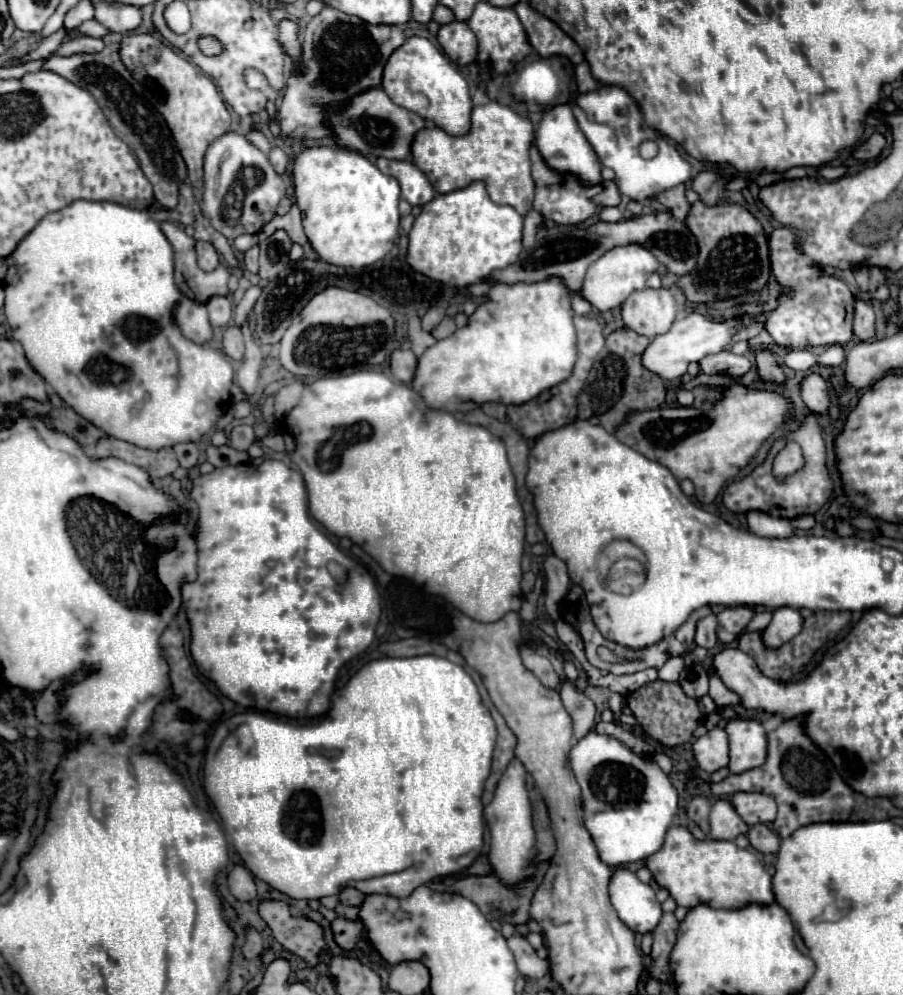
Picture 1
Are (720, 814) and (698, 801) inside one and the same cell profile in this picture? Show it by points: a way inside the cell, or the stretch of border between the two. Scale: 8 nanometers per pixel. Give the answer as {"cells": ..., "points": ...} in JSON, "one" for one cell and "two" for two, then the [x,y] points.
{"cells":"two","points":[[709,836],[709,814],[712,808],[712,802]]}

